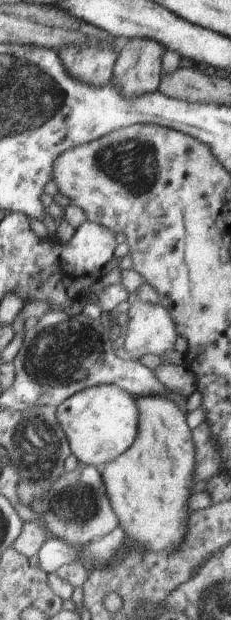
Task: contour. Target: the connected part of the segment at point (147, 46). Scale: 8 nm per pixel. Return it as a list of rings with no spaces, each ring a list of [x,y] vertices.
[[[132,37],[122,42],[119,60],[116,62],[113,77],[116,83],[124,87],[124,93],[128,97],[136,98],[136,95],[146,95],[152,91],[159,91],[162,80],[162,55],[168,50],[166,45],[154,39],[144,39],[144,37]]]

